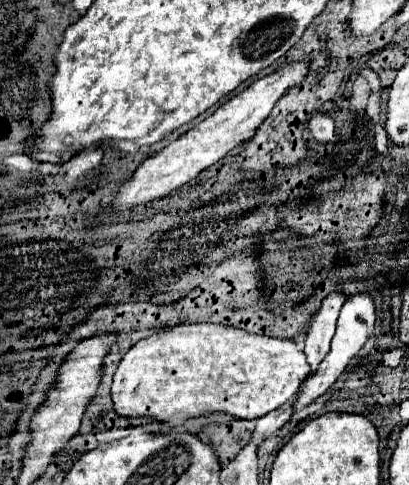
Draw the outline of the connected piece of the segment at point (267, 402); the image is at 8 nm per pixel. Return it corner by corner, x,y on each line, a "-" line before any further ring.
196,323
178,325
176,329
160,329
132,345
114,373
110,397
114,401
114,411
120,417
148,417
168,423
170,427
208,413
226,413
234,419
256,421
288,401
306,377
308,363
304,351
290,339
252,335
236,327
222,327
214,323

